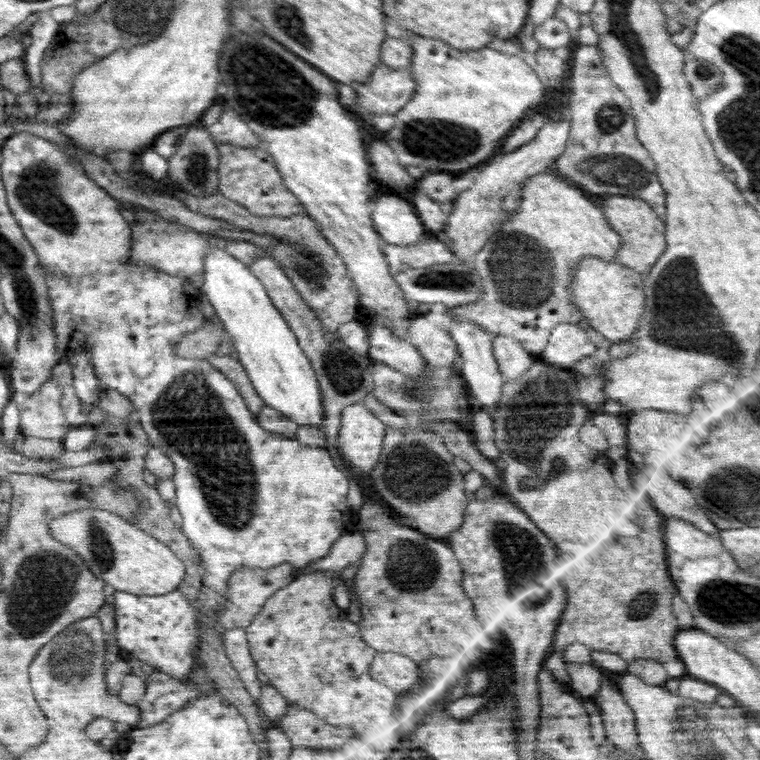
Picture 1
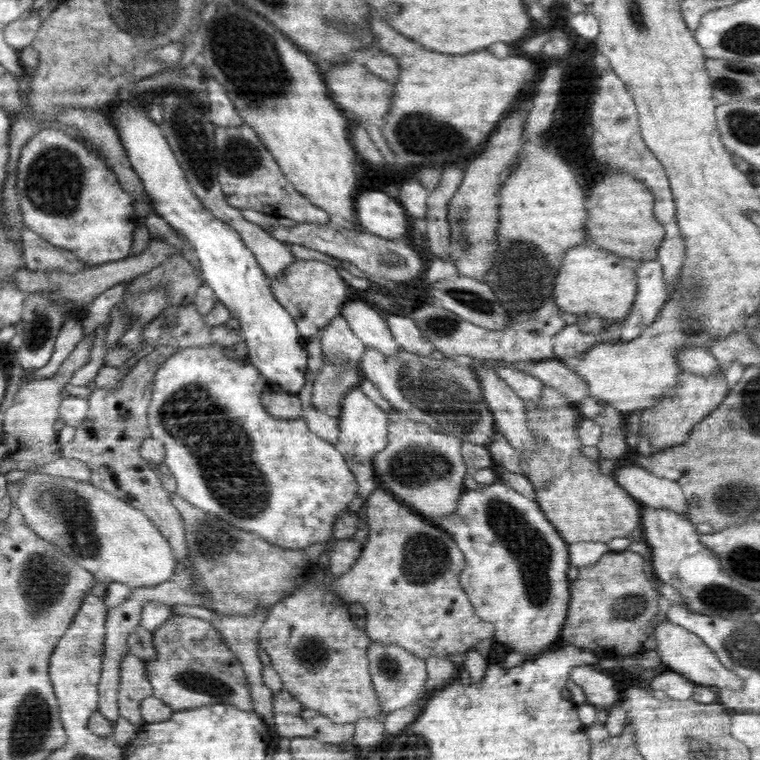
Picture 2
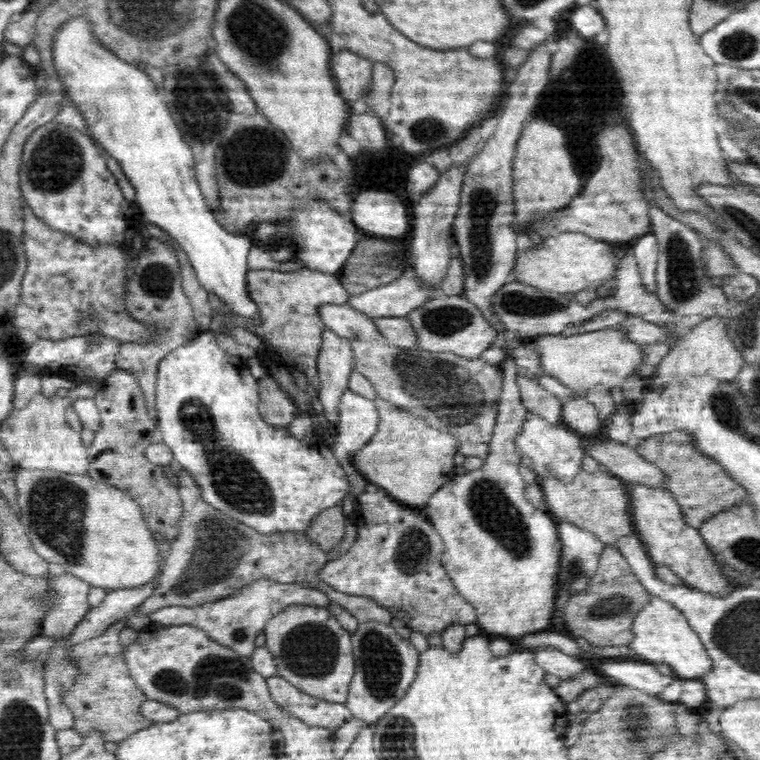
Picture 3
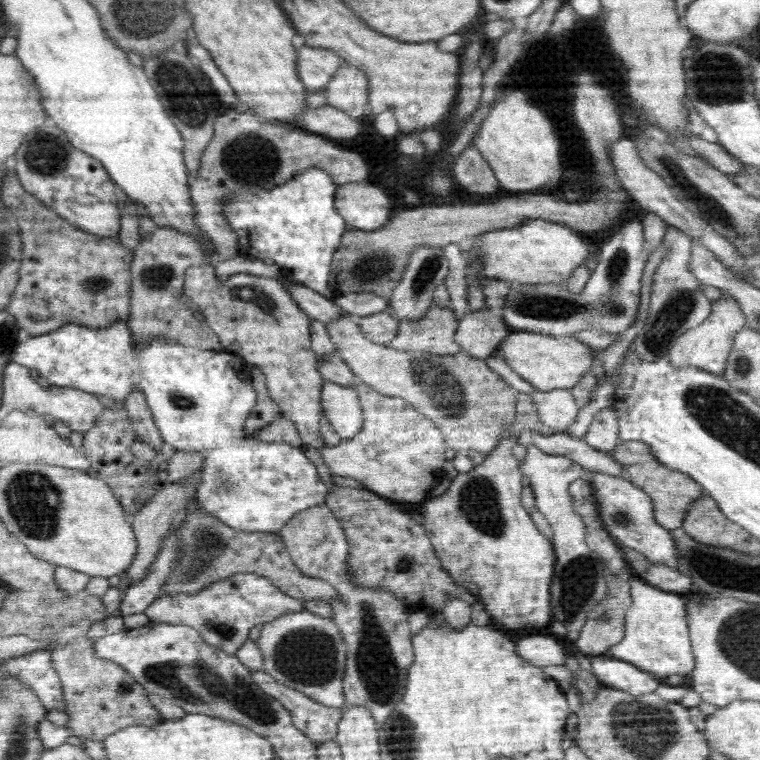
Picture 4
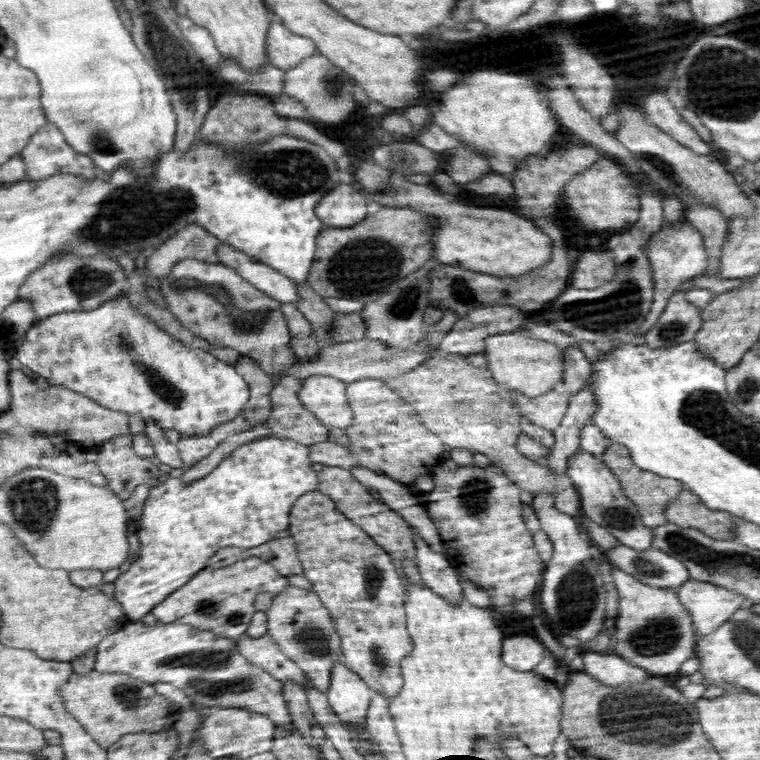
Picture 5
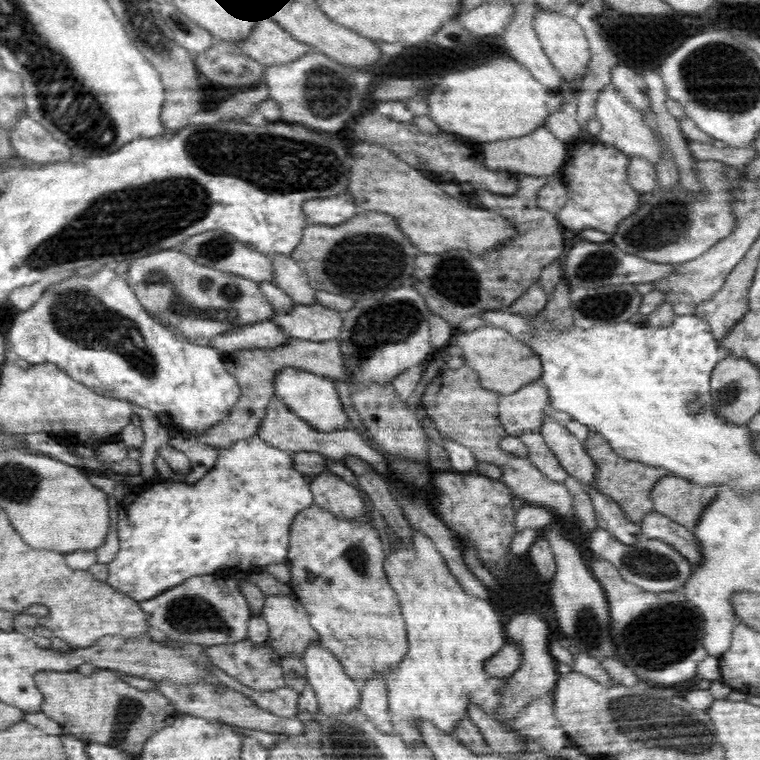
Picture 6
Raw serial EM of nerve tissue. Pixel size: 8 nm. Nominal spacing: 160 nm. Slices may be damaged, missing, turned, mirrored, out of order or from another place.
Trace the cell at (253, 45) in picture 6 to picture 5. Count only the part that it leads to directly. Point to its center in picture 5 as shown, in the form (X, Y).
(285, 50)

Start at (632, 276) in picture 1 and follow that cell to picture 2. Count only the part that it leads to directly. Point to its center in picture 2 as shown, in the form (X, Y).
(593, 282)

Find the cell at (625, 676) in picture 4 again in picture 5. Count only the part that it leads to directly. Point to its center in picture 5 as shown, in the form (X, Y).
(608, 668)

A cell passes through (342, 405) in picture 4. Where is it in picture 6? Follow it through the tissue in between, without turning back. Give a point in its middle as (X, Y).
(316, 400)

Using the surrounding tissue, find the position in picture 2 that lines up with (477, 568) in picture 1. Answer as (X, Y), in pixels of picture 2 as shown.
(489, 569)

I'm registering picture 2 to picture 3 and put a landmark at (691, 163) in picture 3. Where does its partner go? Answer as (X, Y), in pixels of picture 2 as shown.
(690, 160)

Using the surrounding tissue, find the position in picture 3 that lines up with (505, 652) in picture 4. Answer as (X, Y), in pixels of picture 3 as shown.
(494, 651)

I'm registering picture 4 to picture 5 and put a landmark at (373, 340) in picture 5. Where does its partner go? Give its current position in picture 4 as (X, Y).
(378, 343)

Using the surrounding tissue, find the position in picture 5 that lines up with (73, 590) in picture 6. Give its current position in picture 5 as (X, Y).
(77, 600)

